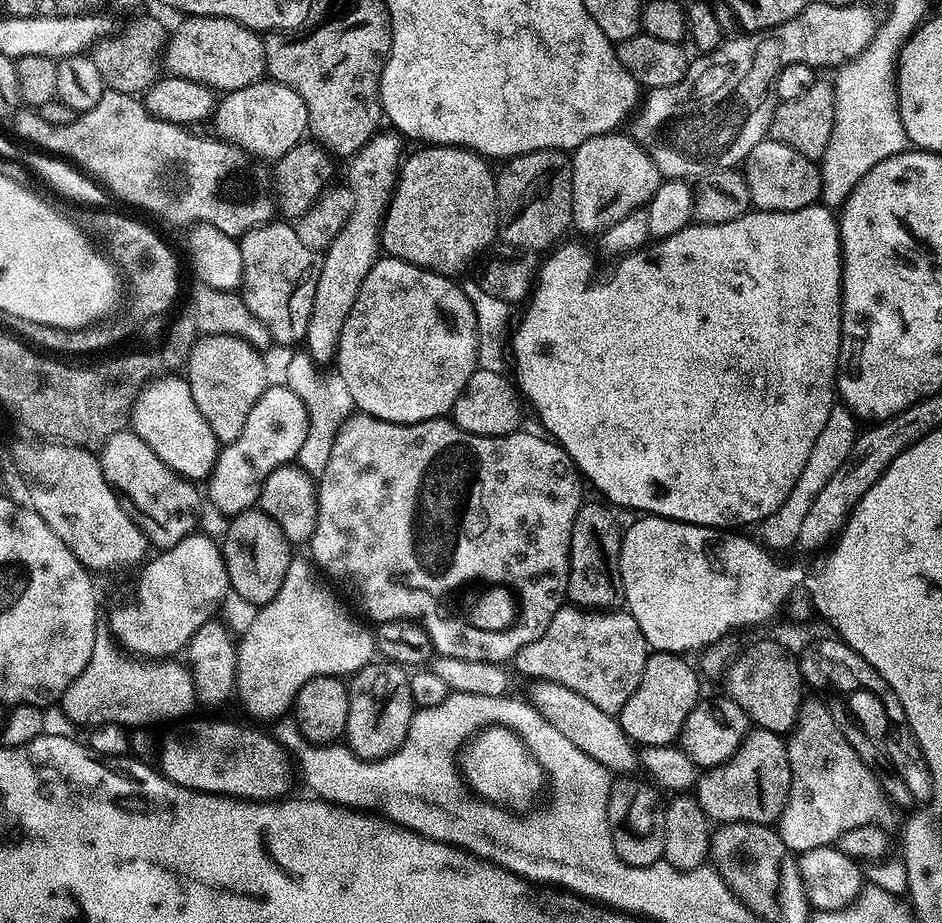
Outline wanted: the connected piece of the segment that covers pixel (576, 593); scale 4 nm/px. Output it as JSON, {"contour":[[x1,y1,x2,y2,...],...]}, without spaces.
{"contour":[[585,502,580,505,578,514,574,518,572,537,570,538,567,599,571,601,575,607,583,610,615,609,622,596,622,589,620,587,620,538,622,535,622,528,621,525,616,525,615,518,607,512,609,509,605,507,603,503,600,504]]}

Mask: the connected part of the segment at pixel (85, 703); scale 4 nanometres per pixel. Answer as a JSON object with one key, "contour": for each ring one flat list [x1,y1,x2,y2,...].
{"contour":[[97,627,90,662,86,662,86,670,82,670,82,674,78,674,74,683,64,691,58,701,59,707,73,725,88,724,89,729,100,724,156,726,159,720,179,721,191,717,195,713,192,711,198,708,196,687,191,671,183,663,176,663,180,662,140,663,127,658,118,651,118,645,107,627]]}

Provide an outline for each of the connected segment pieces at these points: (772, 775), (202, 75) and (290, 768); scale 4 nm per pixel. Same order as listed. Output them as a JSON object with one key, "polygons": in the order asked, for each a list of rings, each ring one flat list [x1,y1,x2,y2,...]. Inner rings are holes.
{"polygons":[[[753,727,742,746,726,763,707,769,697,779,694,795,709,821,722,824,775,825,791,792,792,771,785,737]],[[188,16,181,20,166,49,166,68,171,75,202,82,220,94,265,79,268,66,261,33,221,16]],[[189,719,181,723,158,744,158,771,170,782,199,792,213,792,215,796,235,796,242,800,271,802,289,795,288,787,294,780,294,764,282,744,271,735,256,728,243,728,228,720]]]}

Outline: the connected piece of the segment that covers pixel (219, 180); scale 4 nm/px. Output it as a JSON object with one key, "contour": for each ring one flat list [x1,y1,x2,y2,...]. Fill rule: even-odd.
{"contour":[[106,90,90,111,79,113,76,120,66,126,50,126,50,122,46,122,46,118,42,118,36,110,17,111,10,123,25,145,71,162,93,180,99,181,116,200,125,200,136,208,145,208,176,224,209,224,222,230,222,234,239,238,252,228,273,223,275,216,272,215,278,212,278,200,274,195,269,169,267,172,256,156,236,144,229,144,227,140,211,135,195,136,192,133,195,131,185,125,162,120,130,94]]}

